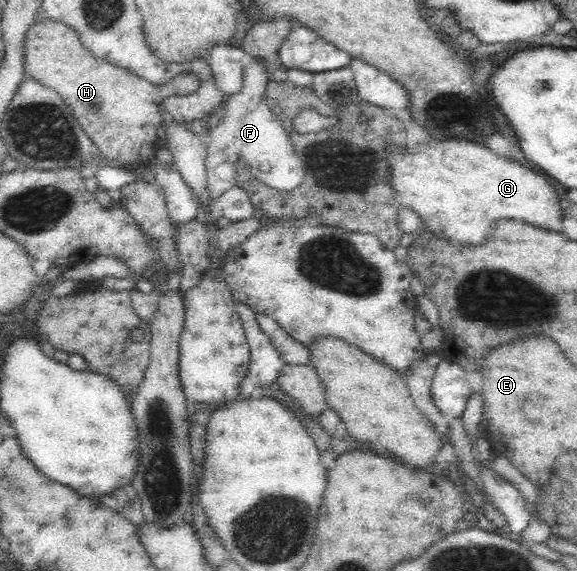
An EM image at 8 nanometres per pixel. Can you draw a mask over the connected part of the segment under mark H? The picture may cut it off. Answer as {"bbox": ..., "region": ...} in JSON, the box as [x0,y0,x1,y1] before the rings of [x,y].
{"bbox":[24,21,199,166],"region":[[[36,21],[26,35],[24,56],[26,76],[31,76],[41,85],[54,89],[63,96],[72,115],[94,144],[99,159],[122,166],[129,163],[143,166],[156,158],[156,152],[160,147],[155,143],[161,141],[158,140],[158,128],[161,127],[163,121],[159,113],[159,103],[171,95],[189,95],[199,87],[198,76],[194,72],[181,73],[162,86],[150,84],[146,79],[139,78],[125,68],[95,57],[83,45],[74,29],[61,21]]]}

